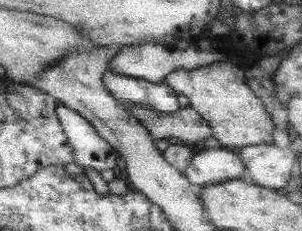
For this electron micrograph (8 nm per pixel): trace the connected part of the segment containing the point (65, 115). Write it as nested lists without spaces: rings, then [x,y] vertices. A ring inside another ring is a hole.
[[[66,105],[57,106],[59,119],[75,148],[75,160],[85,171],[93,168],[102,172],[110,170],[118,162],[118,151],[103,136],[96,127],[76,109]]]

